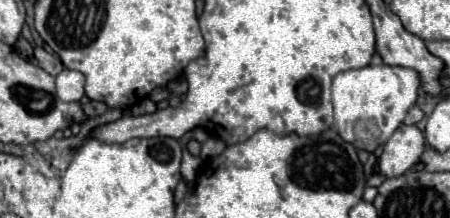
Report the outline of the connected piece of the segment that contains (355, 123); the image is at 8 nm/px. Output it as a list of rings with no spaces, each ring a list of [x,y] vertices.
[[[368,65],[338,73],[332,81],[332,103],[338,135],[342,135],[342,139],[352,143],[356,149],[364,149],[368,153],[376,151],[402,125],[408,109],[416,105],[418,89],[420,75],[408,67]]]

